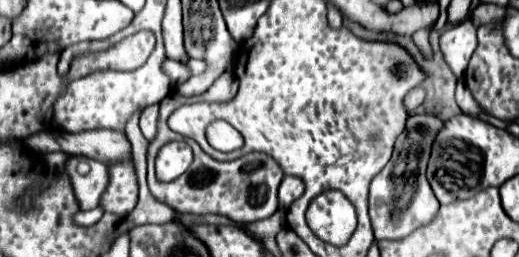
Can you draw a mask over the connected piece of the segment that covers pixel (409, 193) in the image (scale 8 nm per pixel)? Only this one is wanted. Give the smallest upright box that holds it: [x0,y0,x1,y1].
[368,115,442,239]

